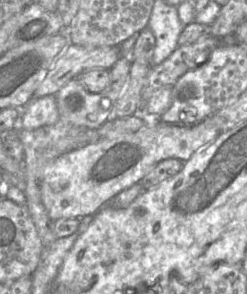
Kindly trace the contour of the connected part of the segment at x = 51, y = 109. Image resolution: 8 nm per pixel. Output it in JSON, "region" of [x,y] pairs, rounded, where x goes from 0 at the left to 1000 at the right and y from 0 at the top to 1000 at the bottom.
{"region":[[[223,323],[126,337],[93,367],[65,412],[65,435],[134,442],[215,425],[243,405]]]}

